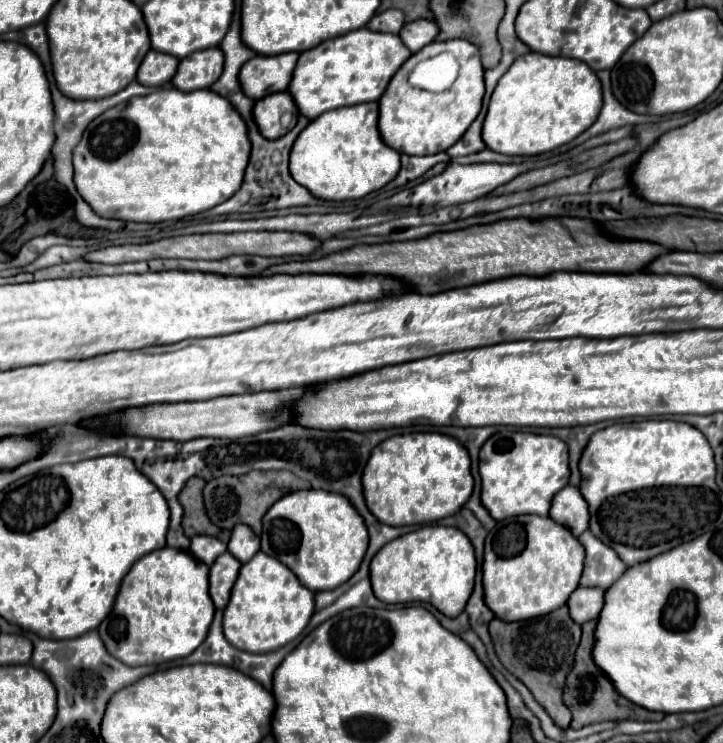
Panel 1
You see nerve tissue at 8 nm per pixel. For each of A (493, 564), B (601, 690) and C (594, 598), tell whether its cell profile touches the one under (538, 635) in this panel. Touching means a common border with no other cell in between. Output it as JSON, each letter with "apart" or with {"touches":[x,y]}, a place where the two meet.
{"A":{"touches":[530,618]},"B":{"touches":[567,676]},"C":{"touches":[571,616]}}

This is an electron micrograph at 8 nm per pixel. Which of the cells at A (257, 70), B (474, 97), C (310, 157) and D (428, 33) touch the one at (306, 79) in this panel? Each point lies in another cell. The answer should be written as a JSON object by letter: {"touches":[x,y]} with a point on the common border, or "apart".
{"A":{"touches":[293,71]},"B":{"touches":[394,75]},"C":{"touches":[344,106]},"D":{"touches":[405,44]}}

